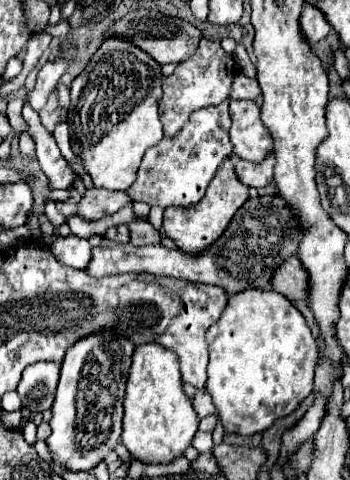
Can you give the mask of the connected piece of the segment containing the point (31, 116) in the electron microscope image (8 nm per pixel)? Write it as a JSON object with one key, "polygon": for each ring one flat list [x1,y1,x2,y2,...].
{"polygon":[[27,101,23,105,23,119,29,125,29,131,37,149,37,161,43,173,49,177,51,189,67,189,71,181,77,177,77,173,71,167,67,167,67,161,63,159,53,135,41,125,39,113,33,111]]}

